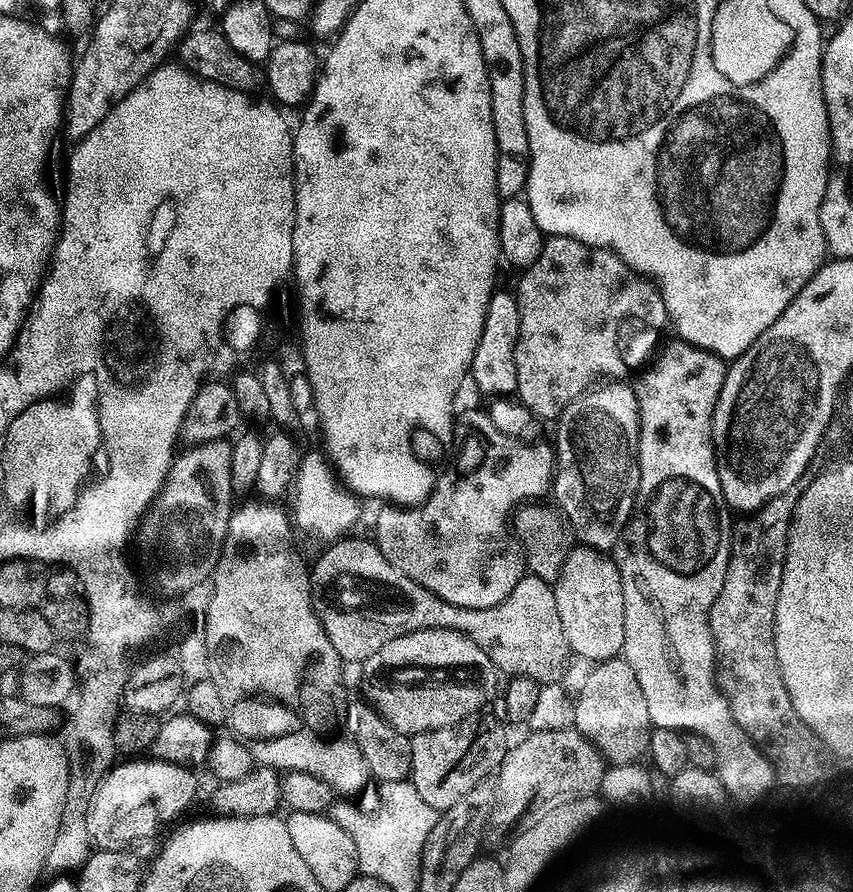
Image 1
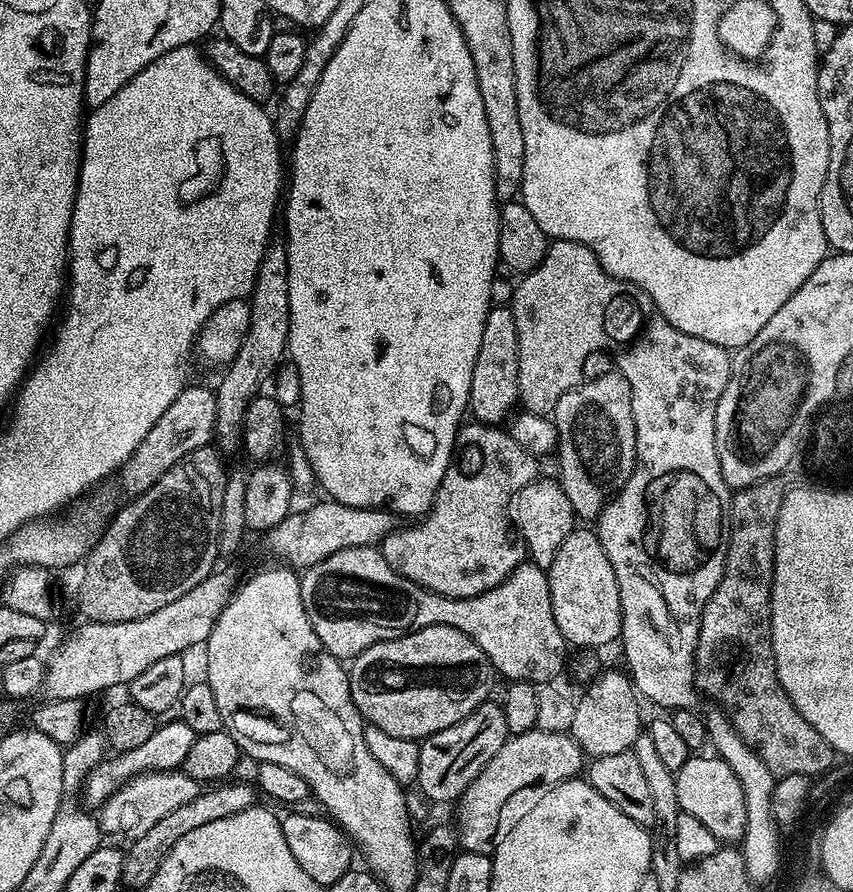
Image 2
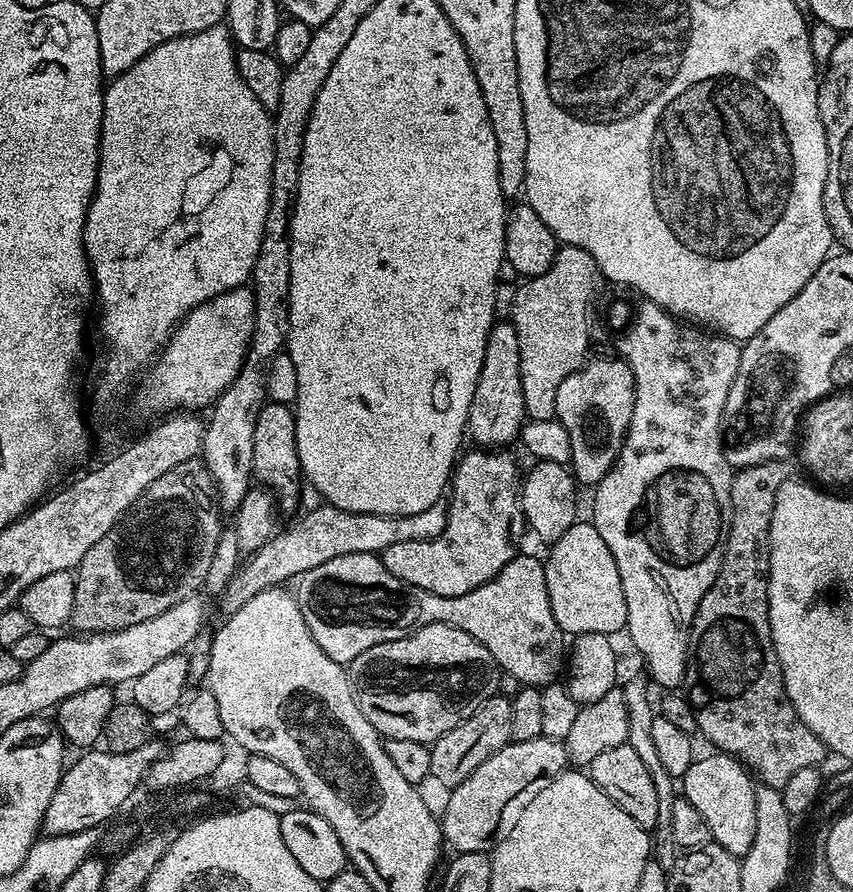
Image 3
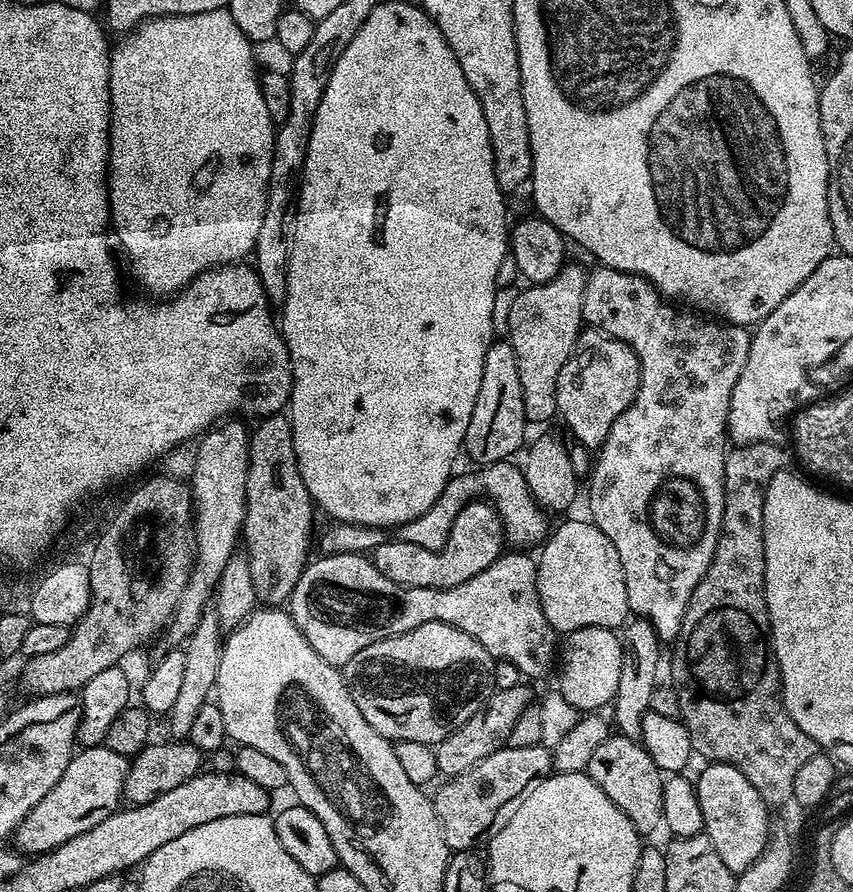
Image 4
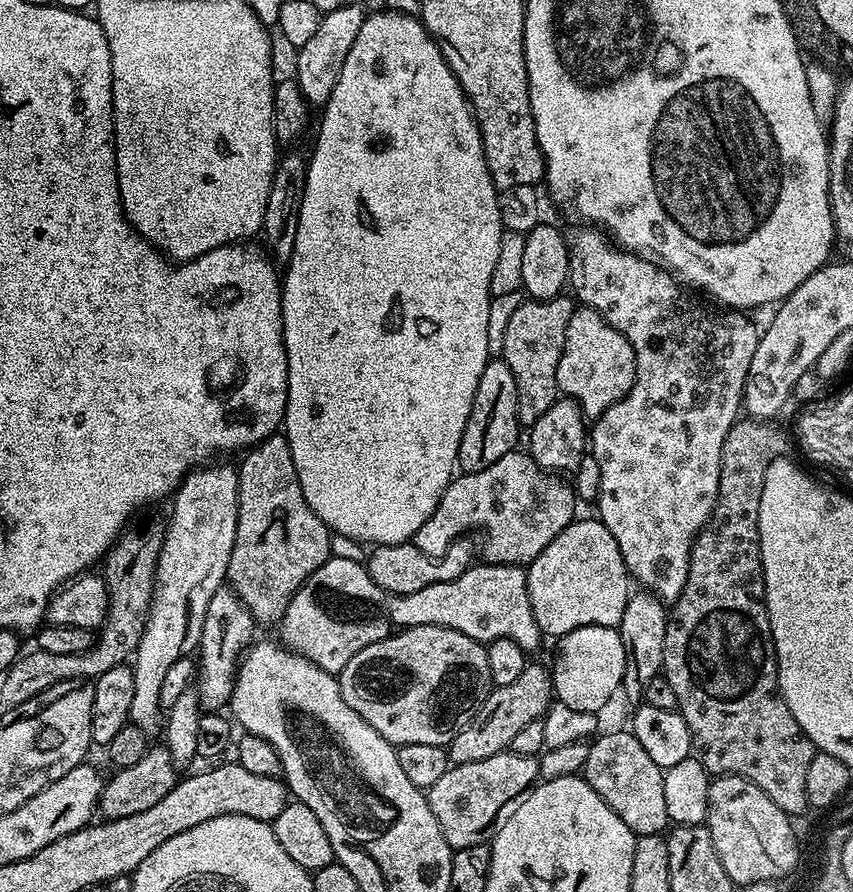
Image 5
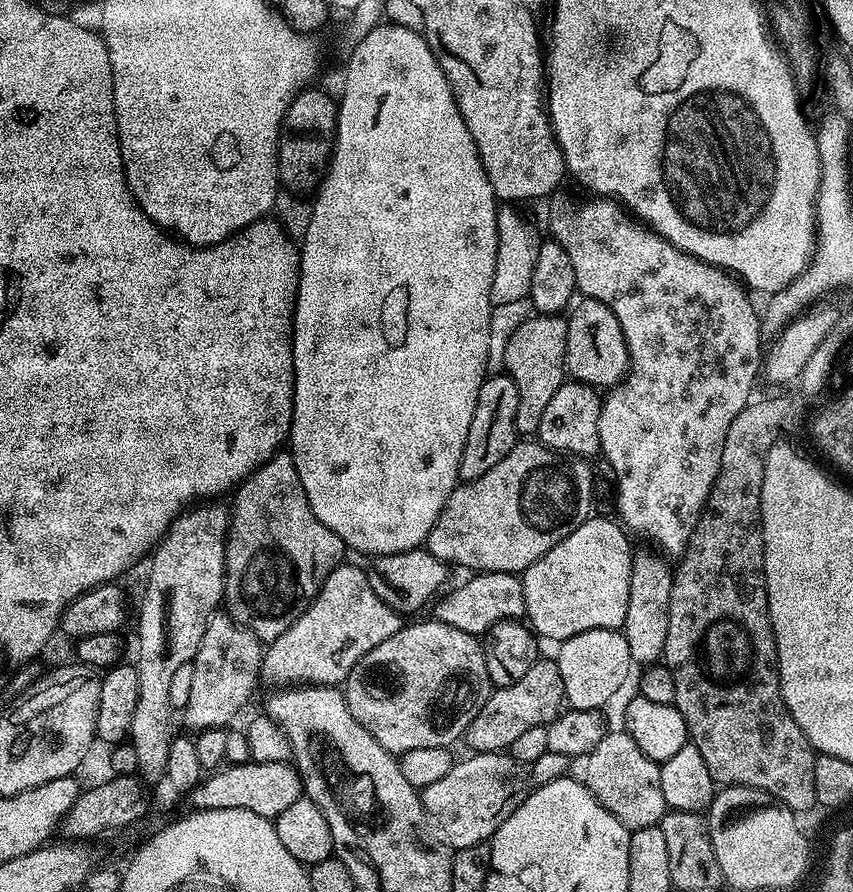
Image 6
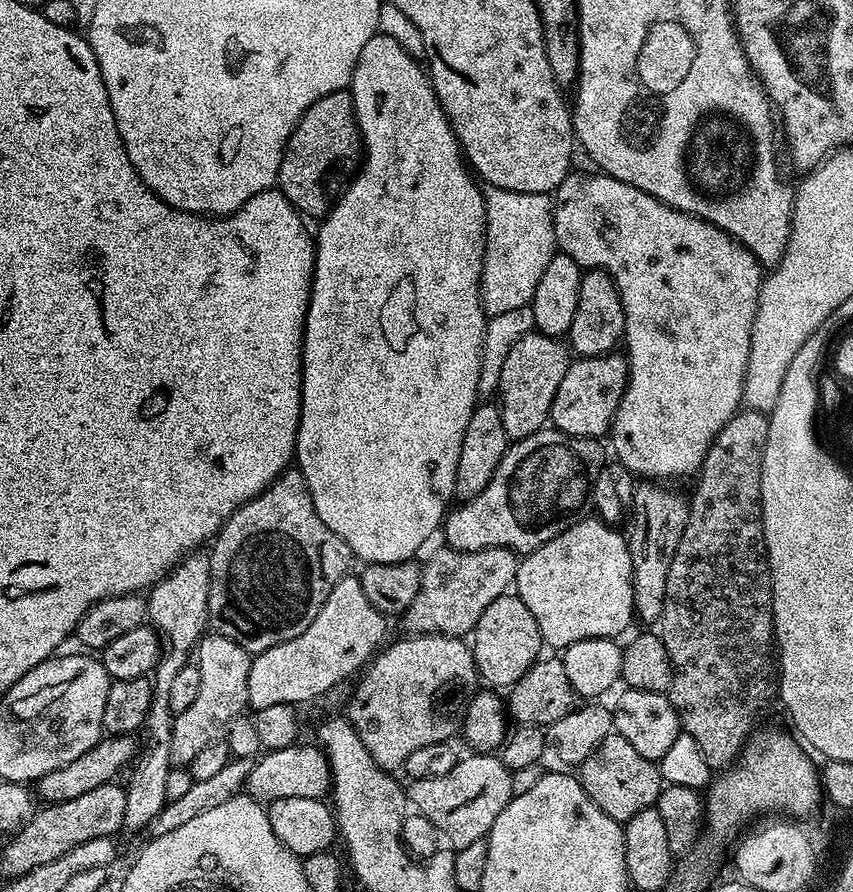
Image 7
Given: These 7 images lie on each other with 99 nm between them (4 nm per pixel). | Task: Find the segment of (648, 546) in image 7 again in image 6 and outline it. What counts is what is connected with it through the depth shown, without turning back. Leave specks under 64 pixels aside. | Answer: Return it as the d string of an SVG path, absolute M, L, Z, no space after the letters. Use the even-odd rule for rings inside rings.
M637 551L632 557L630 602L626 602L626 618L622 633L629 643L629 652L633 661L637 665L640 663L640 666L651 666L657 663L664 655L666 642L673 569L663 560L665 557L659 551L656 552Z

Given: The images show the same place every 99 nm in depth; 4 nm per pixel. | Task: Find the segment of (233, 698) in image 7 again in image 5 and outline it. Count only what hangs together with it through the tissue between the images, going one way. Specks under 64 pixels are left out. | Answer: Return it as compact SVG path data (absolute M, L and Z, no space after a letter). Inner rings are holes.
M231 586L214 590L210 606L206 606L206 622L202 622L202 638L198 649L198 691L201 709L224 710L229 707L240 661L253 643L256 631L256 620L248 613Z

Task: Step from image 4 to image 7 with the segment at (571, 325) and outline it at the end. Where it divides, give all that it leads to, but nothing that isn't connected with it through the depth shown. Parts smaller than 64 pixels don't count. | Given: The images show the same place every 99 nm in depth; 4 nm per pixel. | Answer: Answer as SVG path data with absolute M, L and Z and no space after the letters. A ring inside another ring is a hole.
M535 330L518 338L518 342L510 346L510 354L506 354L506 362L502 362L498 389L502 426L509 441L524 440L549 423L554 394L558 386L562 386L562 378L566 378L569 363L570 348L563 339L547 336Z

